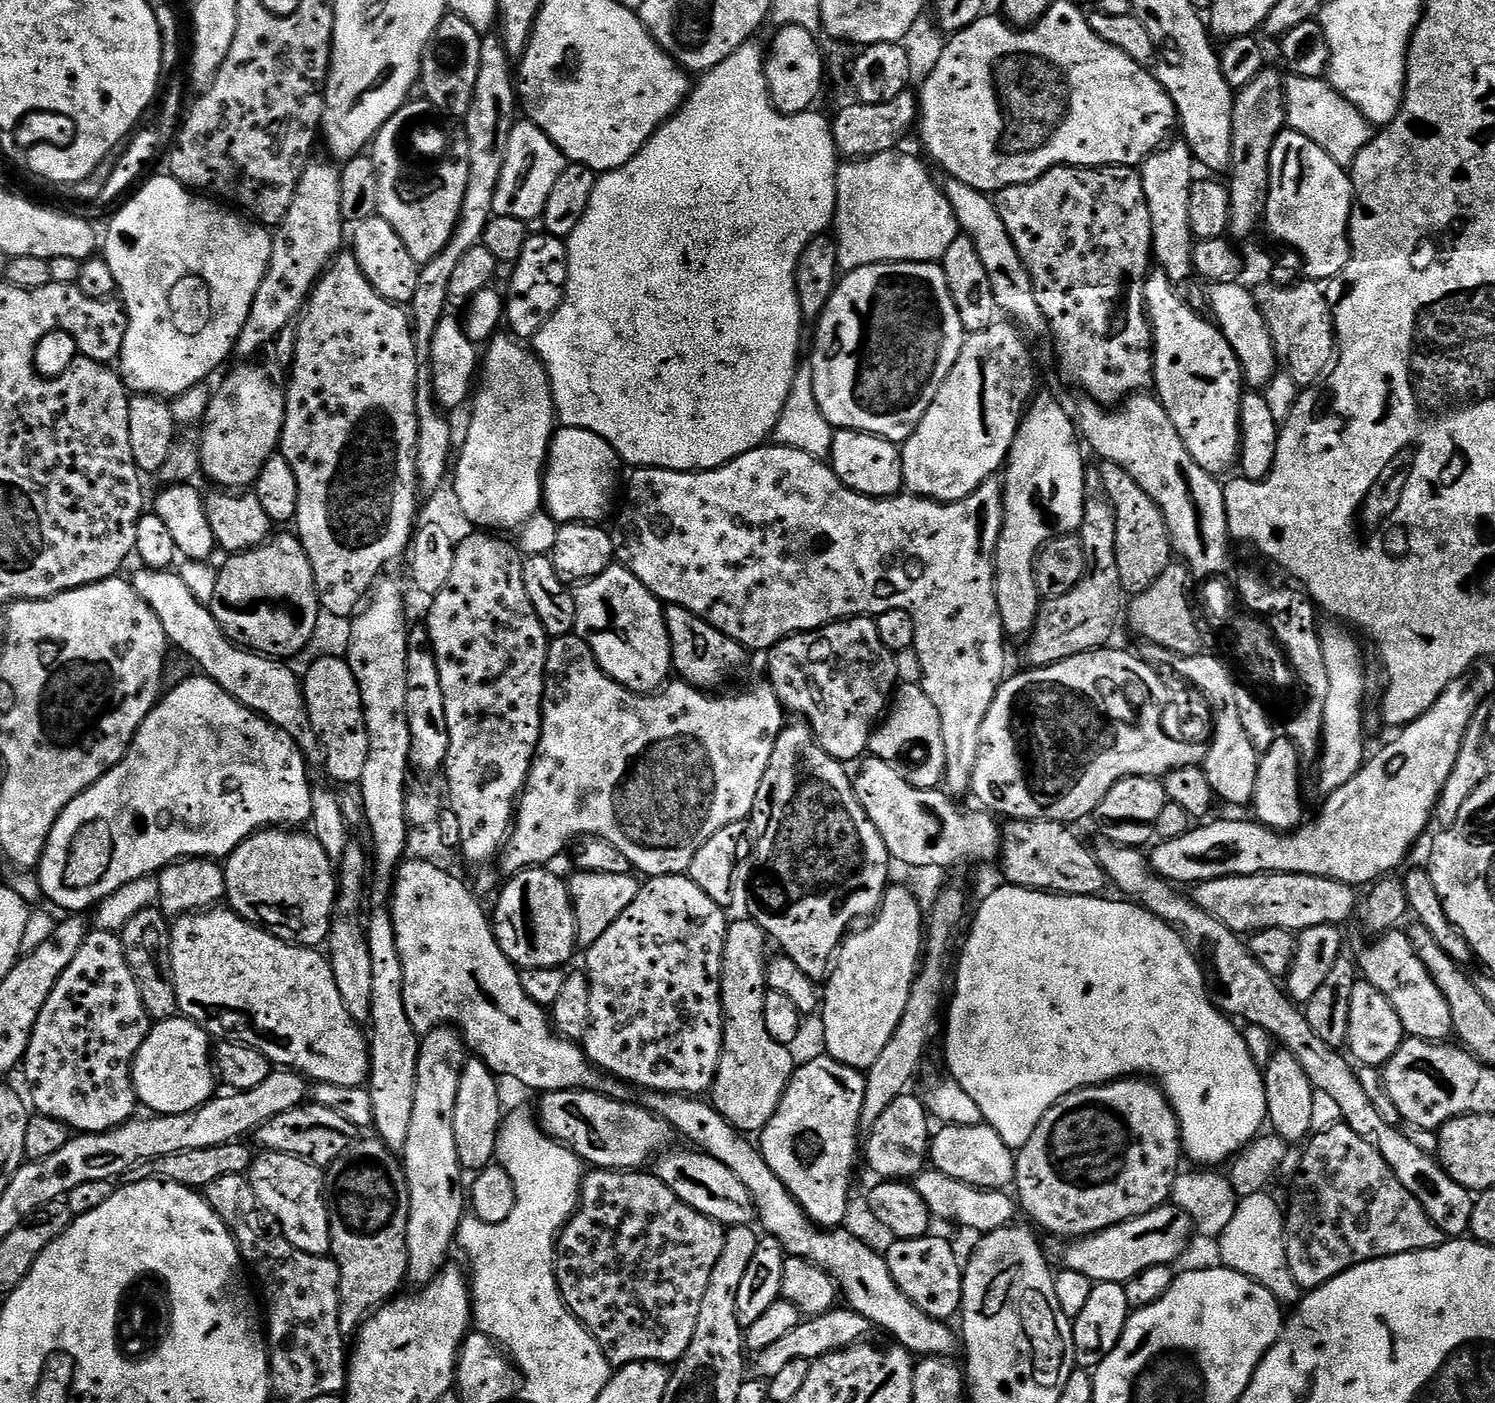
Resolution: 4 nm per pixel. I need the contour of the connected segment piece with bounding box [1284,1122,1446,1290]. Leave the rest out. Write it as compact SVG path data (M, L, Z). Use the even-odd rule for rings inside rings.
M1341 1122L1330 1126L1330 1130L1315 1133L1303 1145L1303 1150L1302 1166L1291 1181L1292 1205L1287 1205L1284 1218L1284 1245L1290 1274L1294 1274L1294 1282L1302 1290L1320 1288L1338 1274L1371 1260L1430 1250L1445 1243L1444 1232L1422 1210L1422 1202L1398 1182L1394 1170L1386 1166L1386 1158L1382 1158L1369 1137L1354 1134L1348 1124Z

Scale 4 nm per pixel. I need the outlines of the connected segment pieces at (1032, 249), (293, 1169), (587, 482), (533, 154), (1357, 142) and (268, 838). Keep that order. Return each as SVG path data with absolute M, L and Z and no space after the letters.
M1051 168L1042 178L1034 182L1026 182L1018 186L1006 186L995 193L996 209L1002 214L1002 222L1006 222L1006 230L1034 282L1034 298L1038 298L1038 306L1042 314L1046 314L1046 322L1050 333L1050 341L1056 347L1056 356L1060 359L1060 368L1084 391L1087 399L1105 406L1116 406L1121 402L1143 393L1153 387L1152 379L1152 326L1148 322L1148 313L1144 307L1144 280L1153 267L1152 227L1150 226L1150 206L1146 206L1146 190L1142 190L1142 178L1136 168Z
M261 1151L246 1173L260 1207L280 1224L287 1238L298 1250L315 1256L332 1251L331 1218L325 1200L325 1173L316 1164L281 1152Z
M561 427L552 438L548 447L548 466L544 469L544 503L547 515L556 523L601 523L612 508L612 499L617 499L616 479L620 476L622 461L616 451L606 442L606 438L598 438L590 430Z
M521 119L510 130L510 146L506 146L506 166L502 166L502 178L498 178L498 190L494 190L493 216L518 218L525 222L539 221L546 210L546 202L558 182L566 161L564 156L546 138L544 131L531 120Z
M1292 76L1285 83L1284 100L1288 103L1287 127L1322 146L1322 150L1326 150L1326 154L1330 154L1330 158L1334 158L1334 162L1338 162L1345 170L1351 169L1354 158L1358 158L1361 150L1374 139L1374 125L1342 94L1336 92L1327 79L1307 80L1301 76Z
M261 828L239 844L223 861L222 867L226 878L227 907L243 920L274 934L287 944L297 944L299 948L319 949L327 941L338 908L338 872L326 858L326 850L322 850L315 836L304 830Z

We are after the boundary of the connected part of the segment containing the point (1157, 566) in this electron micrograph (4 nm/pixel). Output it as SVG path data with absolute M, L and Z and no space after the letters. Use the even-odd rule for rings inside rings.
M1109 460L1099 465L1102 486L1106 486L1106 494L1110 494L1110 502L1114 506L1114 518L1118 526L1116 535L1116 553L1118 554L1118 578L1122 582L1125 593L1135 598L1143 594L1147 588L1154 586L1158 578L1173 563L1174 551L1171 534L1168 532L1166 518L1162 518L1162 510L1156 503L1118 466Z

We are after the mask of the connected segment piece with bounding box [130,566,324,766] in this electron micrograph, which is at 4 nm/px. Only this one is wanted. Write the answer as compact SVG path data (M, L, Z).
M143 566L137 569L130 576L132 588L138 598L142 598L142 602L146 602L146 606L150 606L154 614L158 614L158 622L162 622L162 630L166 630L169 645L175 651L177 648L182 655L189 656L200 667L197 669L209 676L215 684L222 686L222 690L226 690L230 698L270 721L276 728L286 730L286 734L290 734L290 738L294 738L294 742L303 750L309 765L323 765L324 748L310 722L298 672L296 676L295 670L287 668L283 659L249 652L247 648L239 648L230 638L226 638L211 607L194 596L193 591L183 582L179 571L154 570Z

